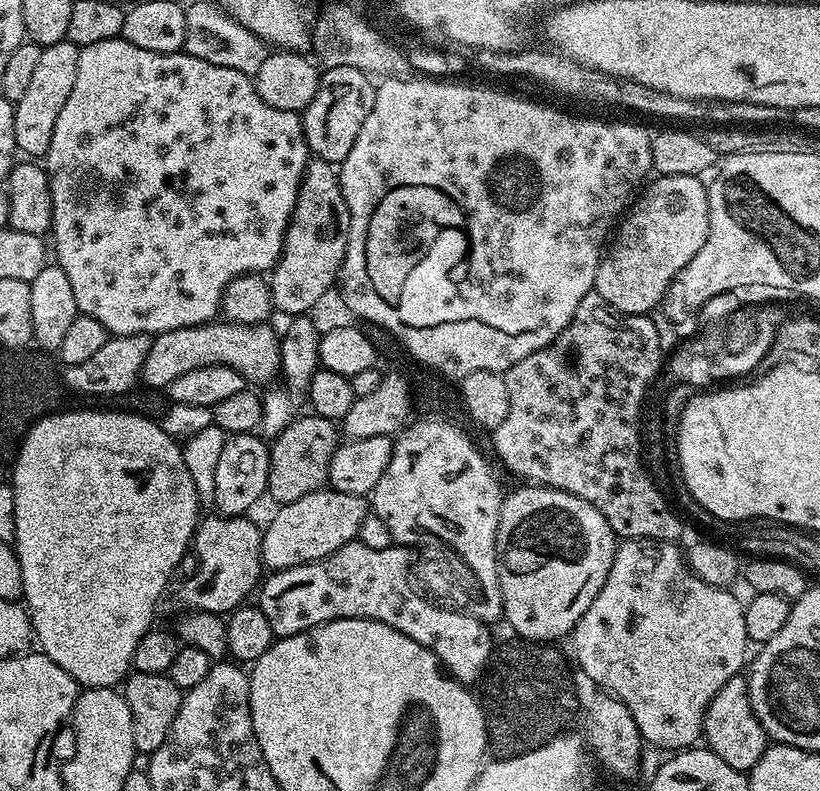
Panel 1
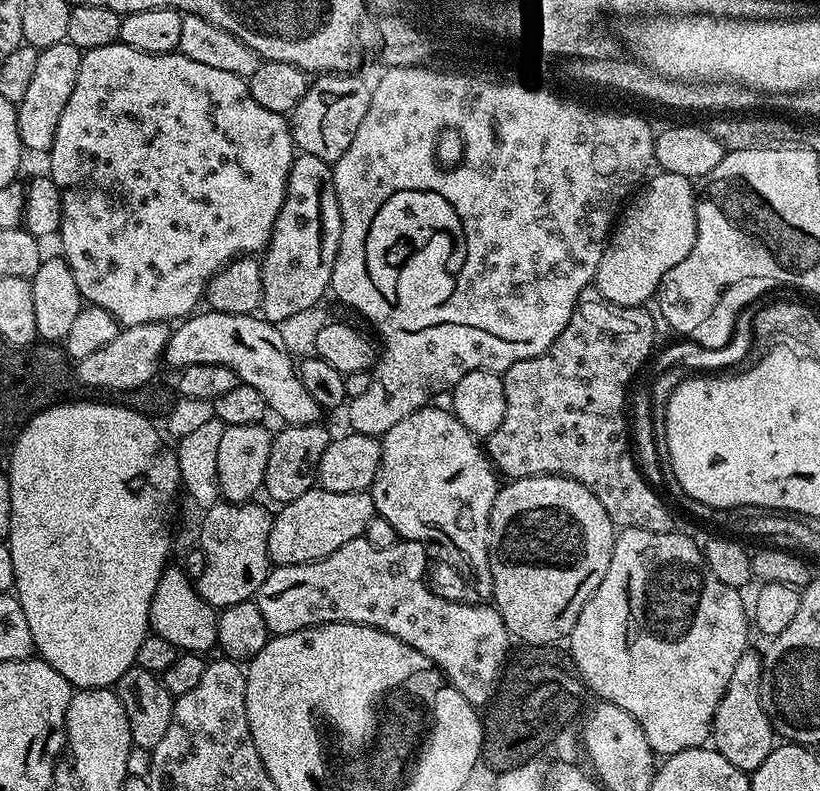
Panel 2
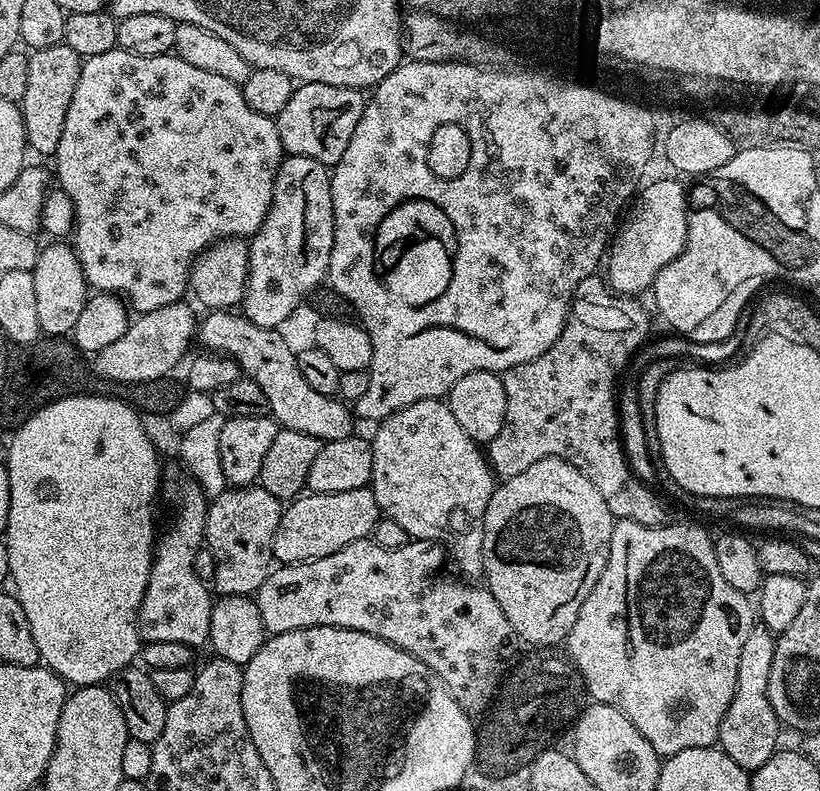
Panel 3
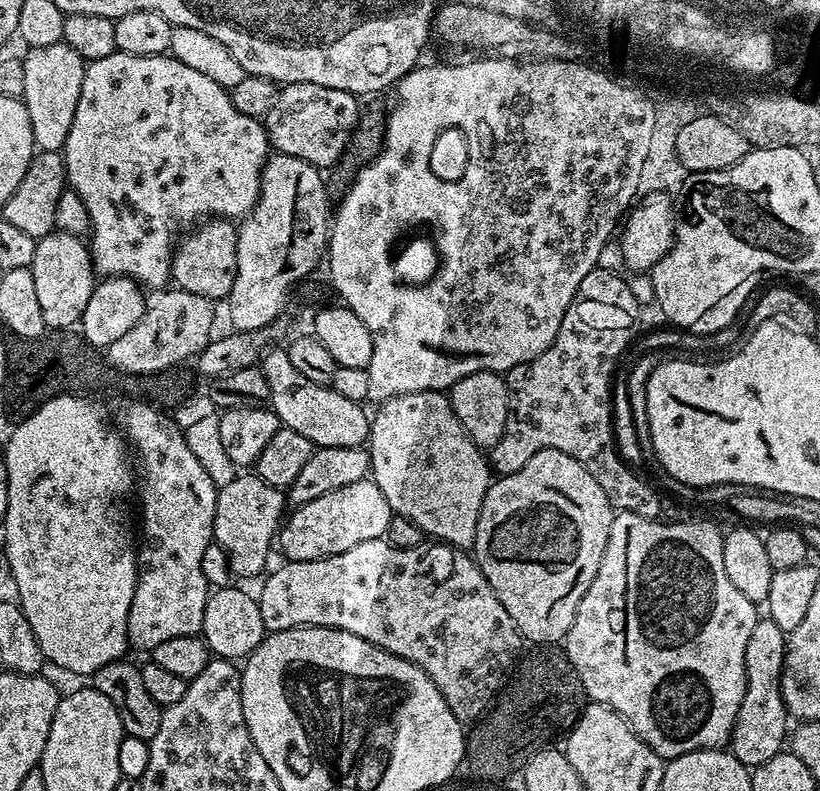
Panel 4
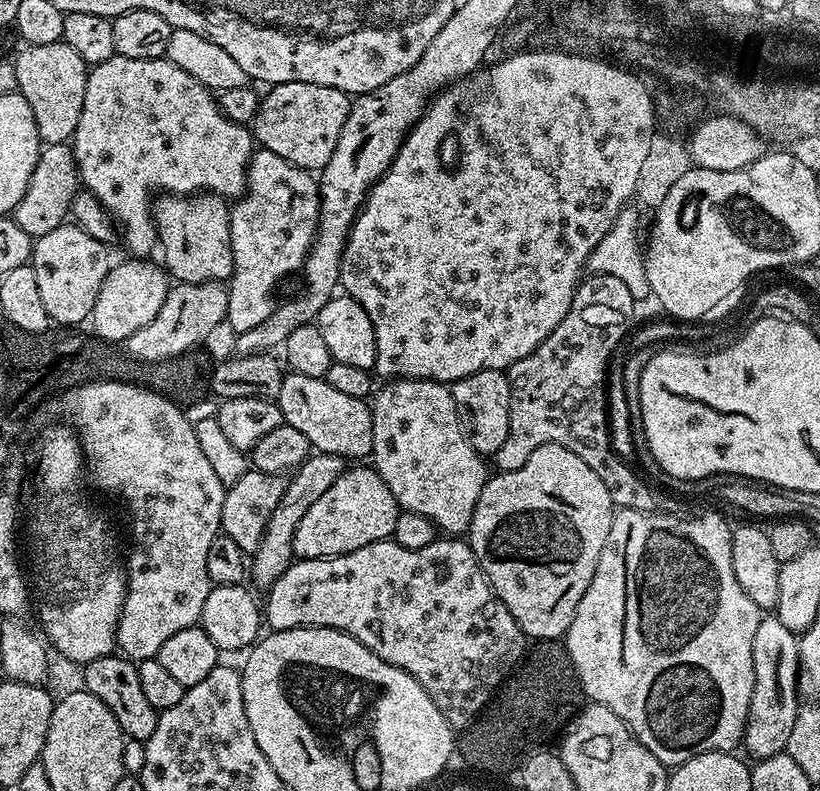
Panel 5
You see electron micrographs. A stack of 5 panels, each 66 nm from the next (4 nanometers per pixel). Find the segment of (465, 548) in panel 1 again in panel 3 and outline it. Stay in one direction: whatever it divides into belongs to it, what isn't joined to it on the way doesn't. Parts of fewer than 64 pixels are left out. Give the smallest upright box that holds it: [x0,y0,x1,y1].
[370,399,494,575]

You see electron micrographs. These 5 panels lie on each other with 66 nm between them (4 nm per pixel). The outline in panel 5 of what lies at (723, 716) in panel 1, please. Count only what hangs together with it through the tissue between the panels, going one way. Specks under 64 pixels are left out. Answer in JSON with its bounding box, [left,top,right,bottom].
[742,614,802,761]

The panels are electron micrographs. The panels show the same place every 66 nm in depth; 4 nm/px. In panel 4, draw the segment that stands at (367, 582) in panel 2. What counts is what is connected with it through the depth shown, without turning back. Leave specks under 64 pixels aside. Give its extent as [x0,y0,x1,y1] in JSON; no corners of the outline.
[258,538,522,722]

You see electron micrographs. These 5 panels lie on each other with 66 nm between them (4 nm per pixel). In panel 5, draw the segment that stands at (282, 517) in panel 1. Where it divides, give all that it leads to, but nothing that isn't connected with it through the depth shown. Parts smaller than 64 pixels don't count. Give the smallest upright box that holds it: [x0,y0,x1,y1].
[292,466,401,560]

